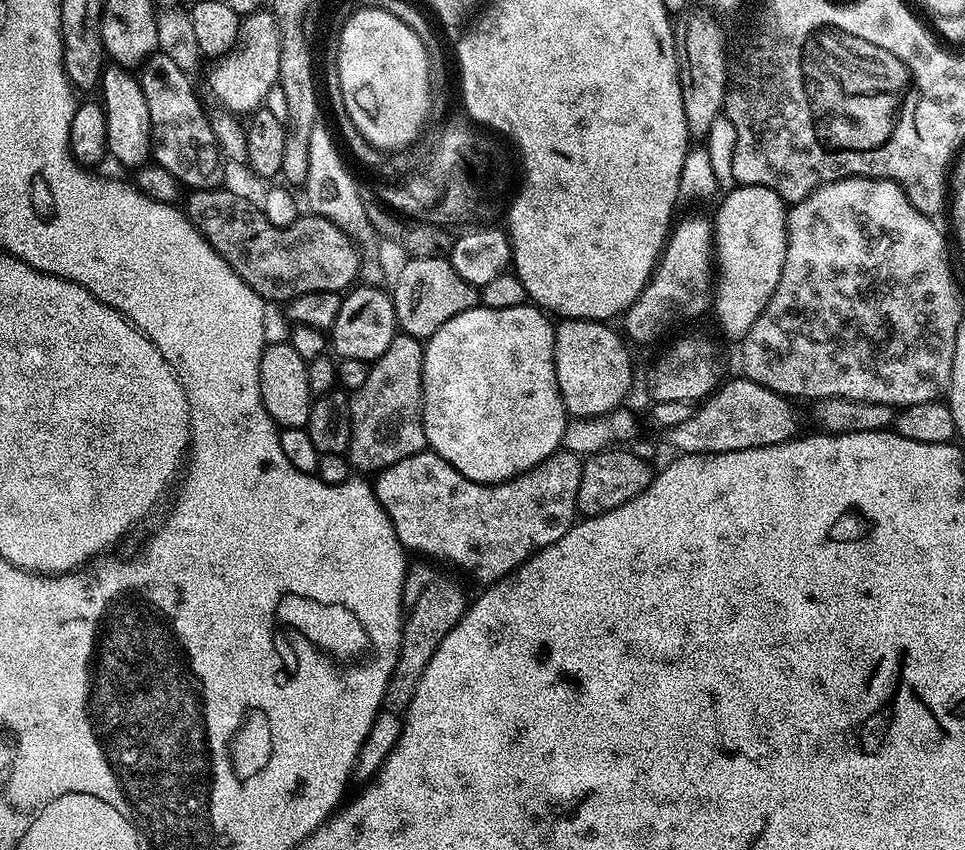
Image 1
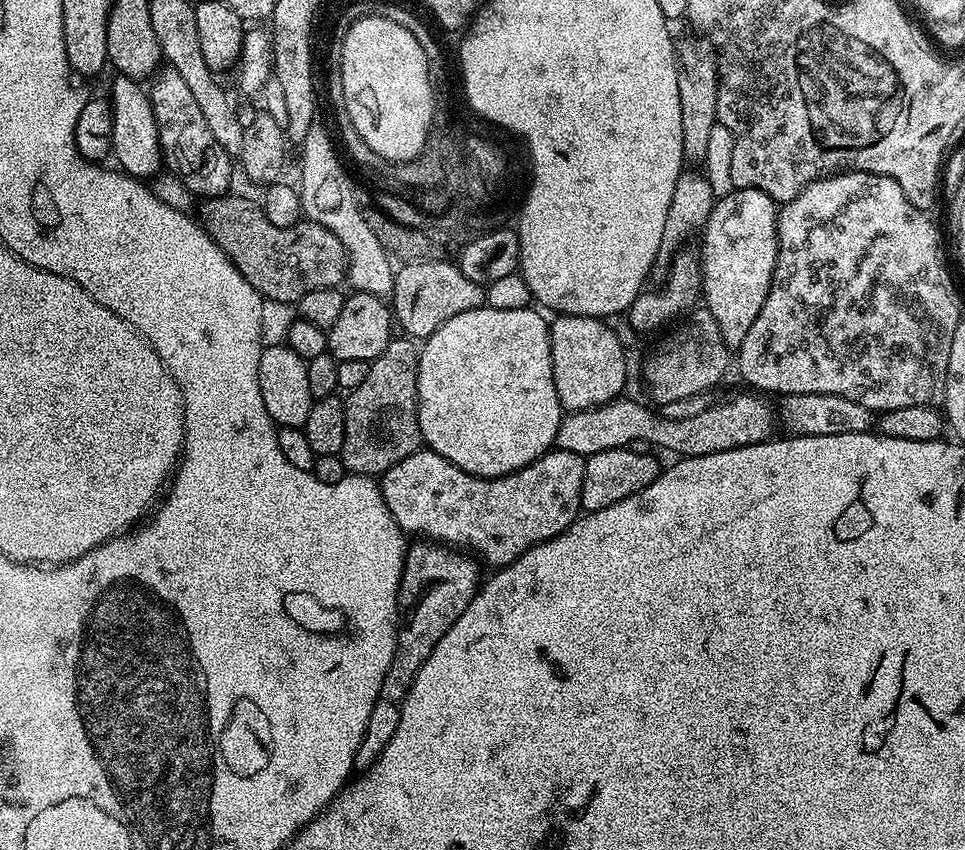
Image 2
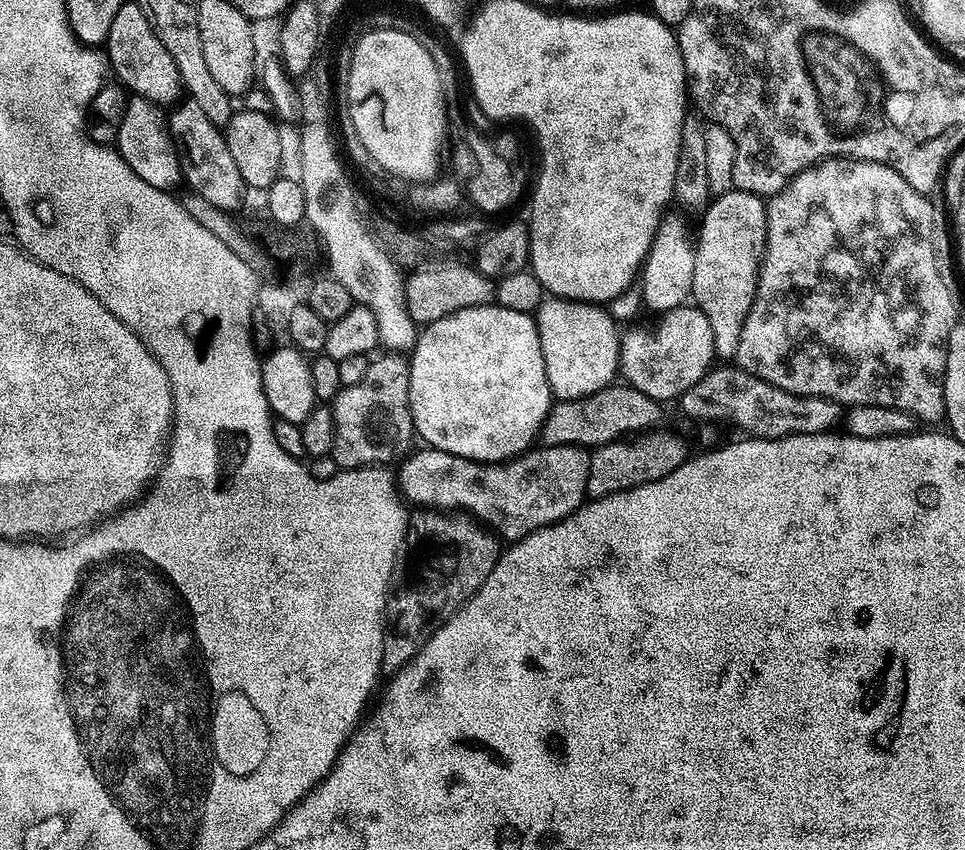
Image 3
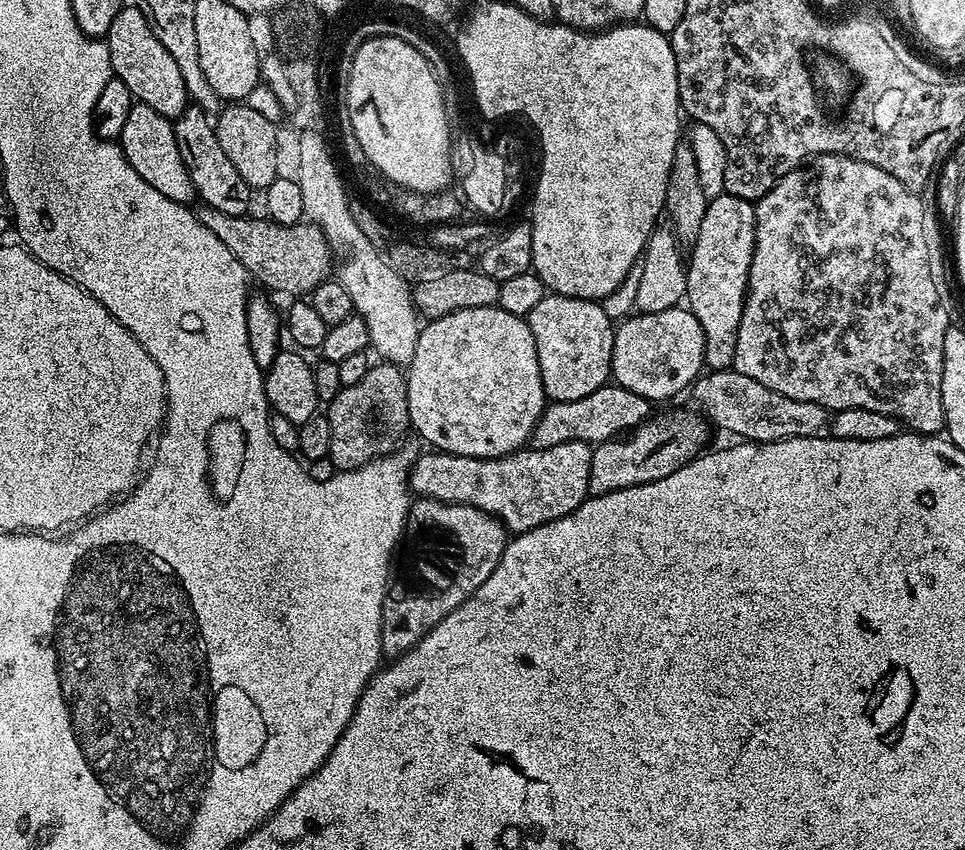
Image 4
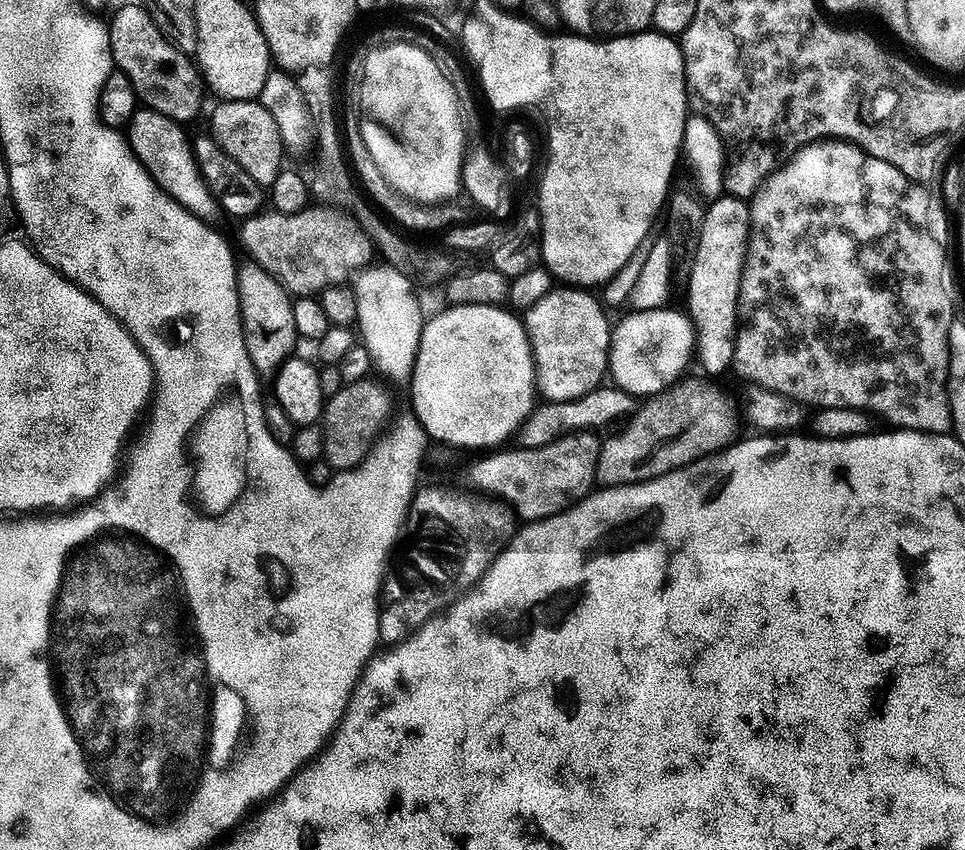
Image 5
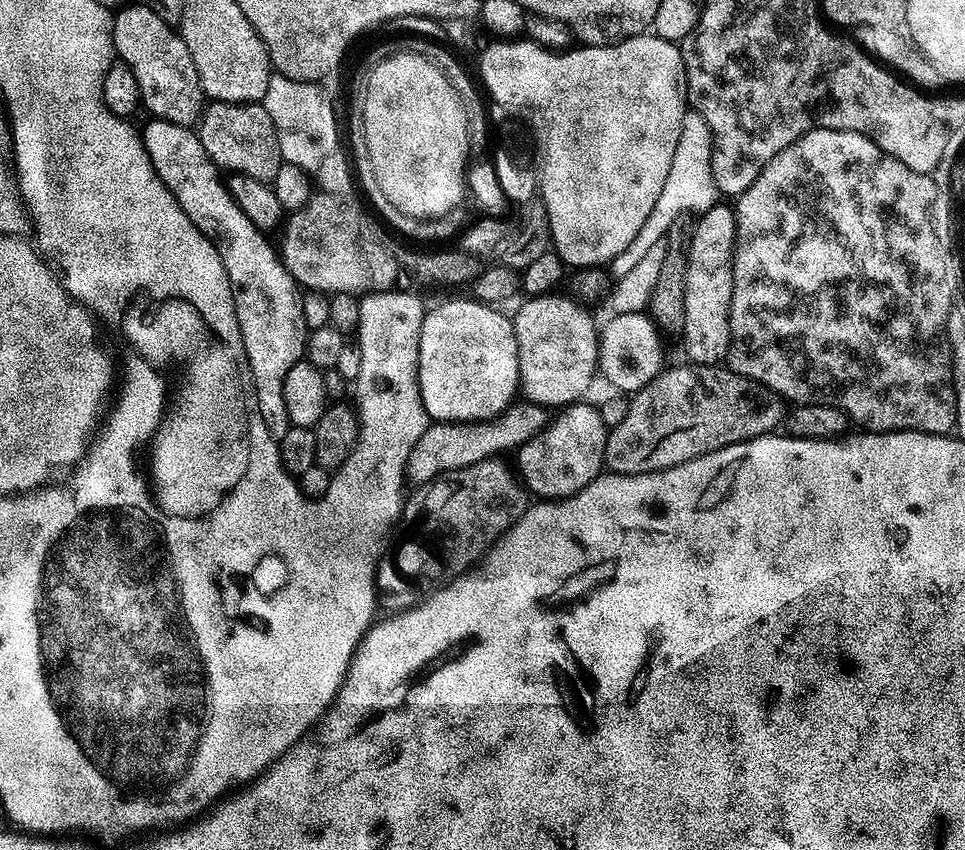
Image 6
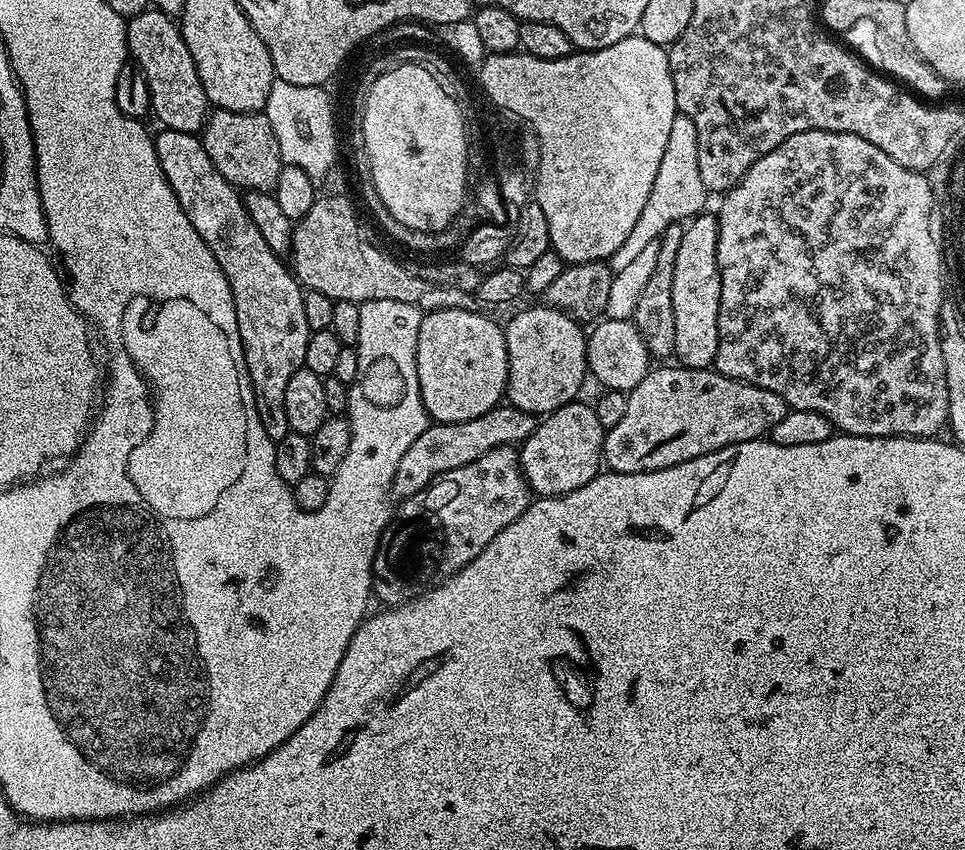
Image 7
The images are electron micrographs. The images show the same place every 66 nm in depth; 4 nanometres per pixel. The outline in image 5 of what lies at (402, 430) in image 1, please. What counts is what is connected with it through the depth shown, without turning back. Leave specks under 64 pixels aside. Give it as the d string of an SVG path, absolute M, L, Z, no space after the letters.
M369 378L362 382L345 384L338 390L338 394L325 399L322 417L322 431L324 433L324 454L322 458L333 470L356 468L366 458L366 454L381 435L382 427L380 428L380 426L383 424L392 404L387 392L380 385L375 384L374 380Z

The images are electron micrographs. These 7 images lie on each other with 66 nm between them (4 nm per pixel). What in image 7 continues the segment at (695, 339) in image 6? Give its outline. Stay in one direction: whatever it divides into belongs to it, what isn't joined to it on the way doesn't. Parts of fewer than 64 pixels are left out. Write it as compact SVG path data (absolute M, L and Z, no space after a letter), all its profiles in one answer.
M705 210L687 221L678 258L674 260L674 356L686 368L712 368L720 346L720 267L718 266L718 234L720 221Z

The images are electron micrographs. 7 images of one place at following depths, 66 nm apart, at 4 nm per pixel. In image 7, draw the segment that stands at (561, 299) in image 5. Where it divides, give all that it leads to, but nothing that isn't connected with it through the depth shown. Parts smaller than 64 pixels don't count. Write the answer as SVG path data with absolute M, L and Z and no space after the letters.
M539 306L540 308L524 308L516 317L513 318L509 324L504 328L504 337L506 338L506 346L508 347L508 387L506 389L506 400L511 407L521 408L533 414L547 414L558 410L562 406L573 403L577 399L576 396L580 392L580 387L584 384L584 376L589 375L588 370L588 337L585 329L574 319L573 316L568 315L567 312L559 312L557 308L550 308L547 306Z

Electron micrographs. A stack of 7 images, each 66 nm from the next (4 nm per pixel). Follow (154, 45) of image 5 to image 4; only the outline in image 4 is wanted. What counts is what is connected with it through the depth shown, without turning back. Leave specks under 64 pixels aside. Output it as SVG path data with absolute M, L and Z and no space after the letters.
M122 7L110 22L106 43L110 50L110 62L115 79L126 82L126 86L130 86L133 97L139 103L150 106L158 110L158 114L169 118L180 116L190 107L189 94L178 63L155 36L143 8Z

